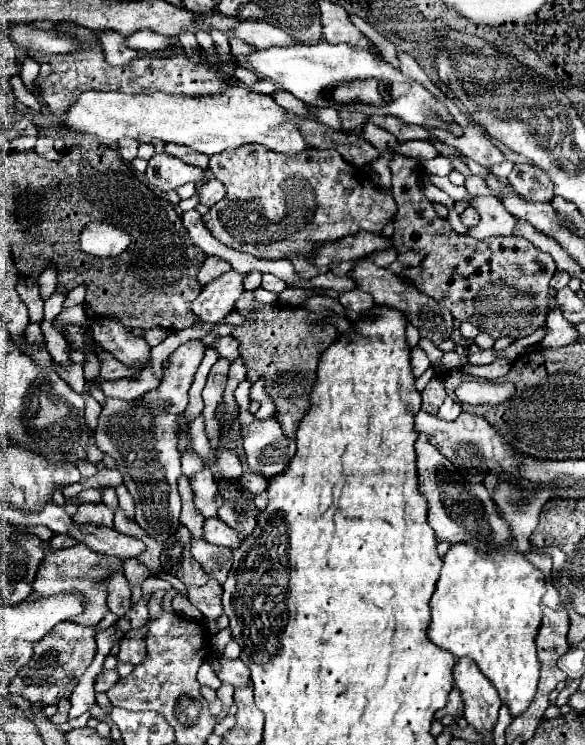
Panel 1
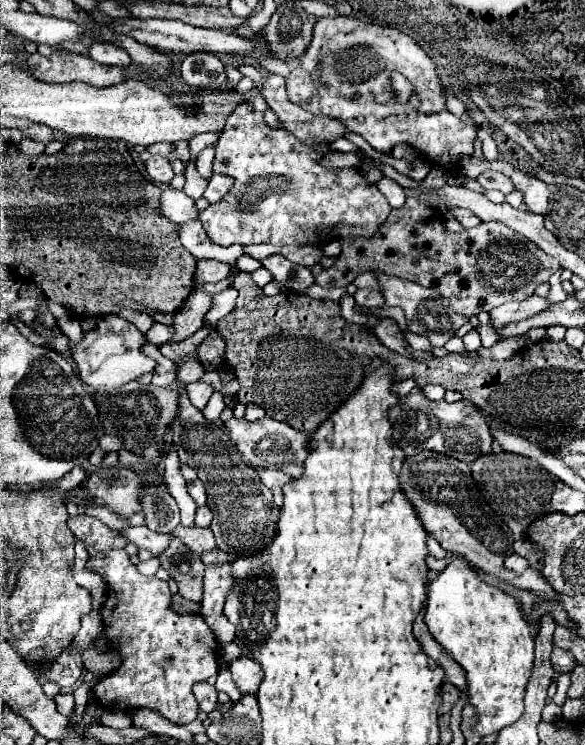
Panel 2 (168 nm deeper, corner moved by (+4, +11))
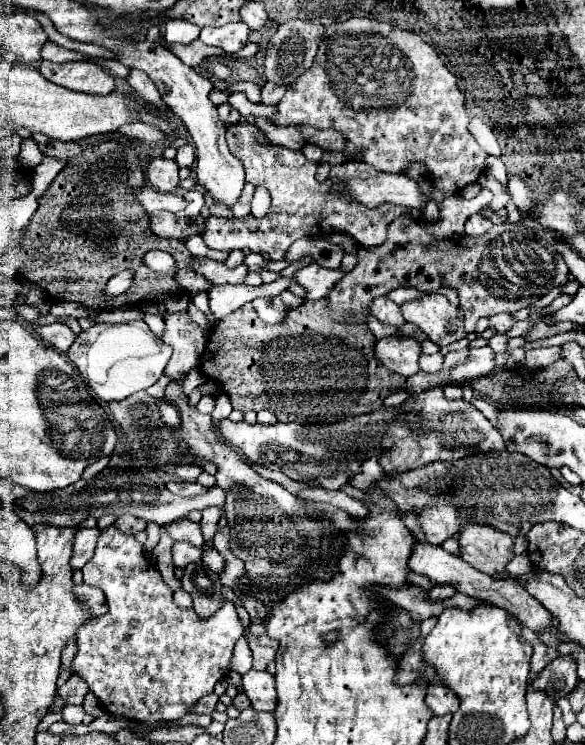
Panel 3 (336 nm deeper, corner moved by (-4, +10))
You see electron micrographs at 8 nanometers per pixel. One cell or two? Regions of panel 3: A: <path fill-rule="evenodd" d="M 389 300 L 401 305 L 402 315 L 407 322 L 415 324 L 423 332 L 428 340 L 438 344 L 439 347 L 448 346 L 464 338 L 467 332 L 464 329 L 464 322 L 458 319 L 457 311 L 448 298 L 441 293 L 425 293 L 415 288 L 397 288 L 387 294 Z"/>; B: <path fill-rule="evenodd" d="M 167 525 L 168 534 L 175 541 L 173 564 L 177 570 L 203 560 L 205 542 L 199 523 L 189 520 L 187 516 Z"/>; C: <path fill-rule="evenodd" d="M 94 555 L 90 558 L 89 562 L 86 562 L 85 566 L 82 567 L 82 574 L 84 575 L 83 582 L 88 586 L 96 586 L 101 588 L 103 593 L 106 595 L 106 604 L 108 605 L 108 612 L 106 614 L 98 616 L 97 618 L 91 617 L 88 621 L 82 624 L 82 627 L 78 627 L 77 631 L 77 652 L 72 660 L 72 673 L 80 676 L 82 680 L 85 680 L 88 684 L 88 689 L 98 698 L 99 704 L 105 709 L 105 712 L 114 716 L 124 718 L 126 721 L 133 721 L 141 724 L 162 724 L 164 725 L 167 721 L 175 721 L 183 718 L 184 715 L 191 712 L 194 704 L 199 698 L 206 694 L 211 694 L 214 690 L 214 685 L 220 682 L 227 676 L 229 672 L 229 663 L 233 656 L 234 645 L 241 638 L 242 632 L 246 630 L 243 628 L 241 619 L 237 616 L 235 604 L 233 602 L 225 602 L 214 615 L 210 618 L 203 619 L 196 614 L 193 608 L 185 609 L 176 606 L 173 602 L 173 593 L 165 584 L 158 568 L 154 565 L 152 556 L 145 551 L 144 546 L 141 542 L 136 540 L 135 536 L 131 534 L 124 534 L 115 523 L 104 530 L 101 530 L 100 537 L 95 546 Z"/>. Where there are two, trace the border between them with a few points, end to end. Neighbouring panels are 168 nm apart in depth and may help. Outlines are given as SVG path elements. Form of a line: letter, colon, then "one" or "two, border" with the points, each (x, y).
A: two, border (427, 295), (413, 300), (400, 304)
B: two, border (175, 542), (188, 541), (191, 544), (203, 546)
C: one

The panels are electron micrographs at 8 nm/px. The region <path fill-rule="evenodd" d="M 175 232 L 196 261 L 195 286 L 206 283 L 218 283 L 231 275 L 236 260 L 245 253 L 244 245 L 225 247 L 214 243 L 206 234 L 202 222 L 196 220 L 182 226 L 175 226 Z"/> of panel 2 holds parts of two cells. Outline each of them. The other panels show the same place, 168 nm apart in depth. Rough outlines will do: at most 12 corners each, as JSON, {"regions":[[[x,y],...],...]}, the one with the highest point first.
{"regions":[[[199,220],[175,226],[195,259],[235,266],[244,245],[214,243]],[[197,259],[195,286],[218,283],[233,266],[215,259]]]}

